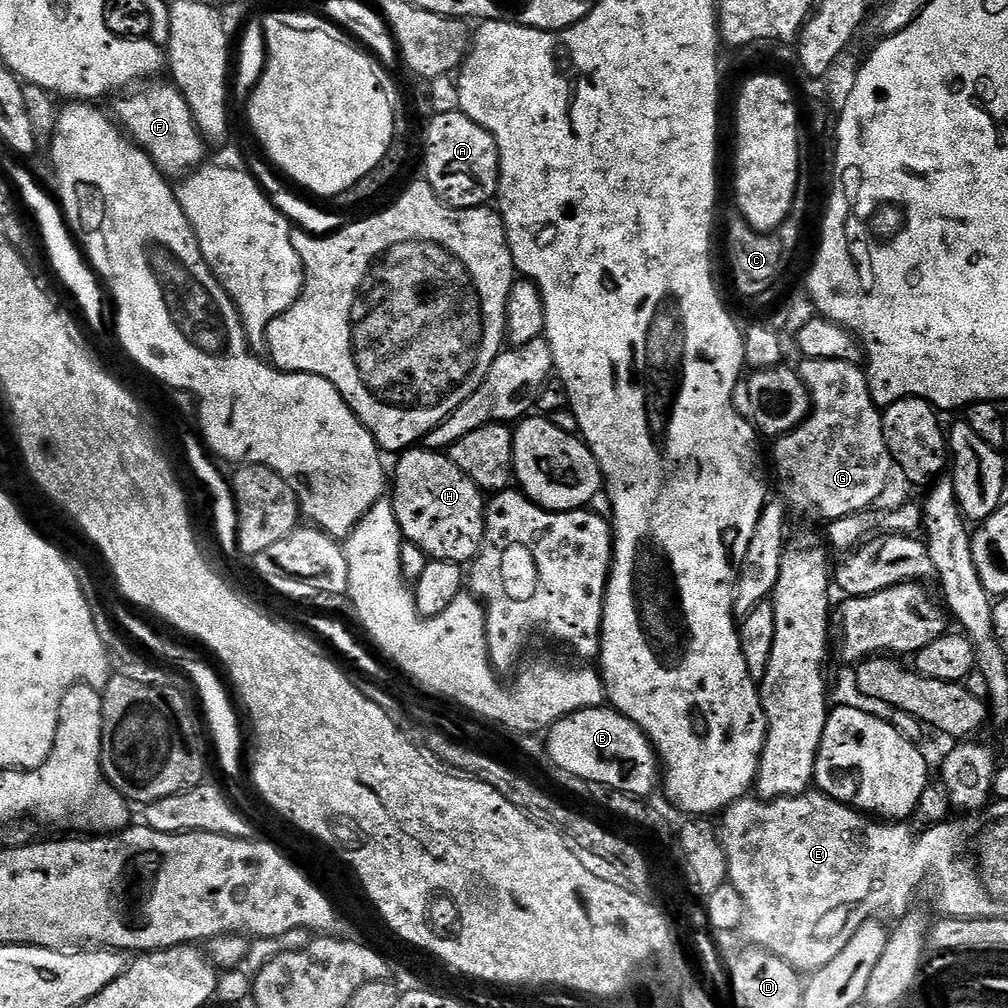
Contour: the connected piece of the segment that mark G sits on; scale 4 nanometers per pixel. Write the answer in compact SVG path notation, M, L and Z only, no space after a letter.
M883 431L876 432L787 432L779 437L772 448L776 459L776 472L780 475L780 488L784 491L783 499L789 509L797 508L800 512L813 512L821 516L824 522L841 520L854 516L858 512L867 512L872 503L888 488L888 479L894 476L892 455L886 446Z

